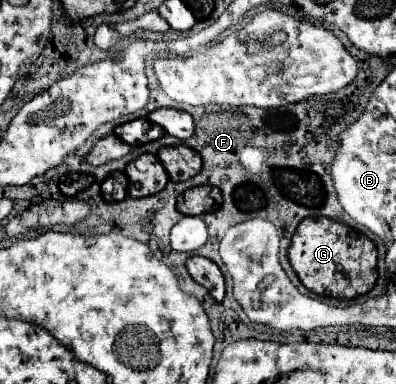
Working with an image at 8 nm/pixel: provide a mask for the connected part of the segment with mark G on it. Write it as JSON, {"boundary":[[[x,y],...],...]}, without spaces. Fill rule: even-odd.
{"boundary":[[[305,218],[297,226],[289,248],[289,262],[301,284],[319,296],[351,300],[367,294],[377,280],[375,244],[365,234],[331,218]]]}

